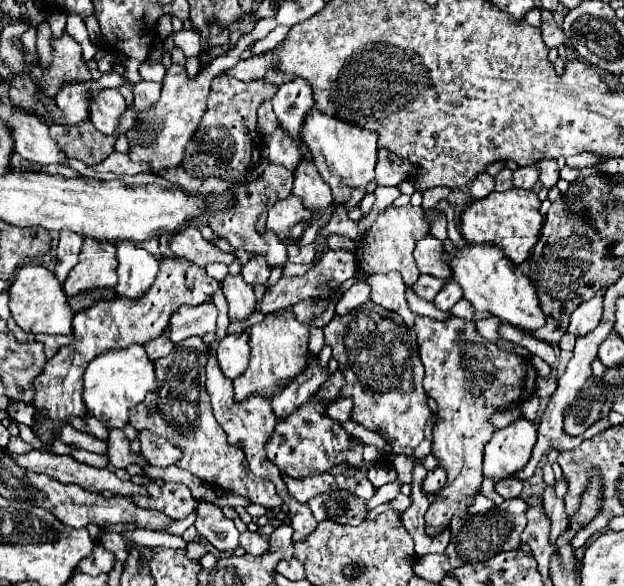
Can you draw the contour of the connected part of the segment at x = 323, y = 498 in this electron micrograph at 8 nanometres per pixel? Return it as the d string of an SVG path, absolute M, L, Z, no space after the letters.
M334 490L334 492L318 494L308 502L308 506L318 522L332 518L338 524L358 526L368 516L366 502L362 498L356 498L348 490Z

